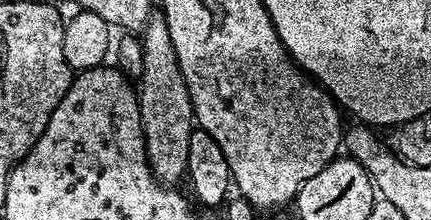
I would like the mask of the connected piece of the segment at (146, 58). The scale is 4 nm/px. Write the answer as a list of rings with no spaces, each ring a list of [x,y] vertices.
[[[150,16],[139,38],[143,51],[143,73],[137,89],[137,102],[141,108],[145,154],[158,181],[177,183],[173,181],[180,177],[182,180],[187,173],[187,147],[191,147],[191,135],[195,128],[191,95],[179,71],[175,43],[171,43],[171,31],[164,16]]]

